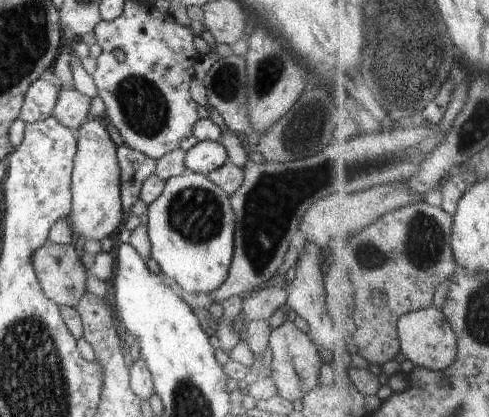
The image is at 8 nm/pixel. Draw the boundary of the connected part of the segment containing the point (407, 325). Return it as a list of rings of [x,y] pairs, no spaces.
[[[431,305],[410,312],[400,320],[399,325],[402,352],[416,366],[425,367],[431,371],[444,371],[457,362],[460,340],[444,309]]]

